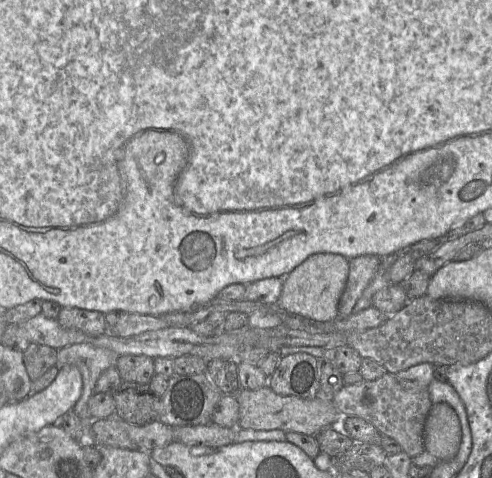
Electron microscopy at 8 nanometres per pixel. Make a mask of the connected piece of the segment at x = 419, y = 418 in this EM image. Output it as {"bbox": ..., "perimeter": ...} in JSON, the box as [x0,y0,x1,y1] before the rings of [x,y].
{"bbox":[331,373,433,459],"perimeter":[[[386,373],[374,381],[363,380],[358,384],[344,385],[331,398],[341,417],[359,417],[371,423],[381,435],[397,441],[411,459],[424,450],[424,425],[433,406],[427,389],[404,389],[396,374]]]}

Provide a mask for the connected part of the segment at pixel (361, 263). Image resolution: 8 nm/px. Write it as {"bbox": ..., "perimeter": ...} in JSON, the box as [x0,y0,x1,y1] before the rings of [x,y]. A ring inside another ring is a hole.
{"bbox":[338,255,381,317],"perimeter":[[[361,255],[349,259],[349,273],[345,289],[338,304],[339,317],[352,314],[355,305],[379,271],[381,258],[376,255]]]}

